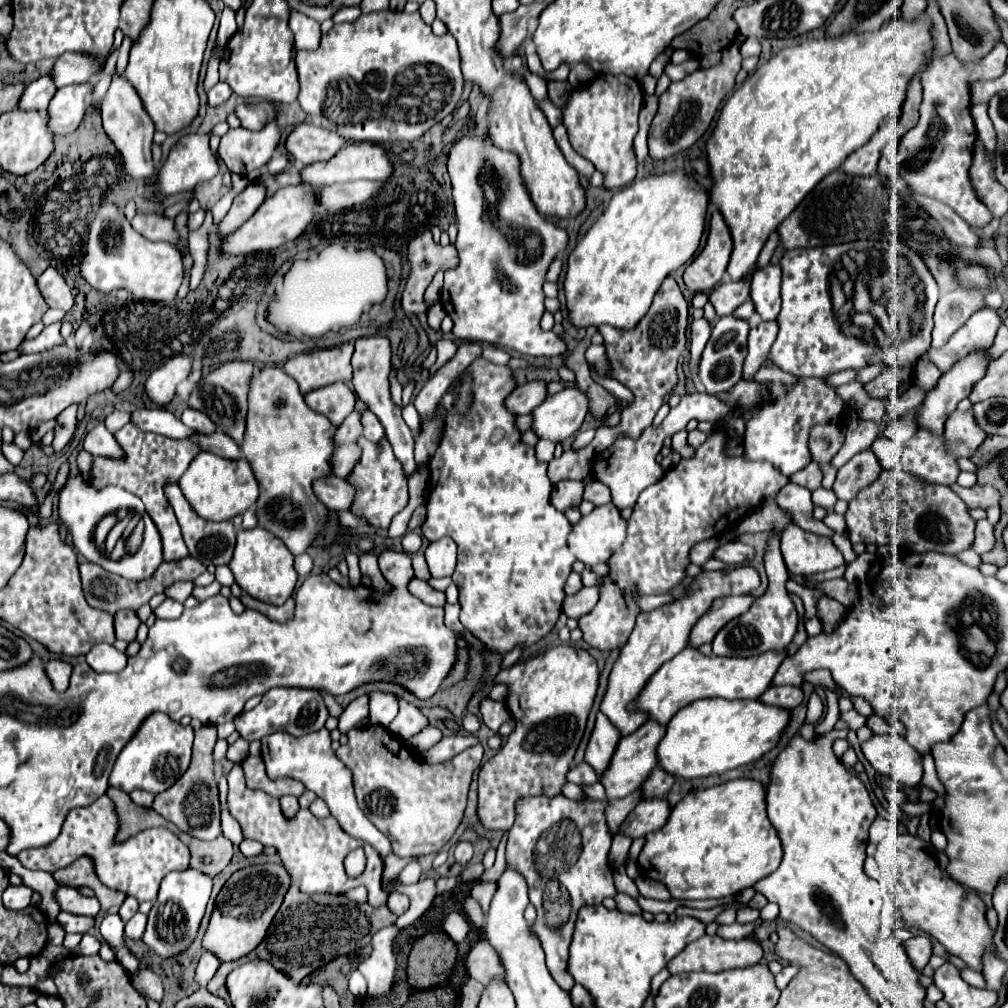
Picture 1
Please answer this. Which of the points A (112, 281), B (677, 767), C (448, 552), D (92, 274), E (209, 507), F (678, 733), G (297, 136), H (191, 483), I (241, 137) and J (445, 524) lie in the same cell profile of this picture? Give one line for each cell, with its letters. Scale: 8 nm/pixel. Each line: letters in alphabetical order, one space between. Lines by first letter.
A D
B F
C
E H
G
I
J

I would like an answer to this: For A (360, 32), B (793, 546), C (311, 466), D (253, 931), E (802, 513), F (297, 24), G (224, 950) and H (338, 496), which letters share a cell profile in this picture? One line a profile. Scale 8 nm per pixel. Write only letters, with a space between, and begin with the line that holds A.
A
B
C
D G
E
F
H

